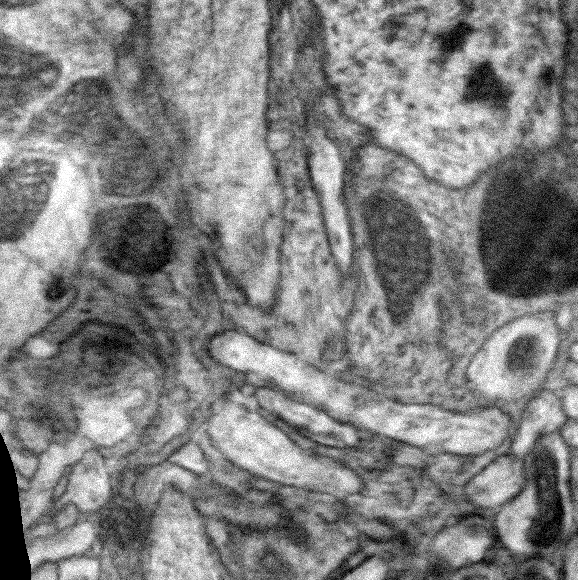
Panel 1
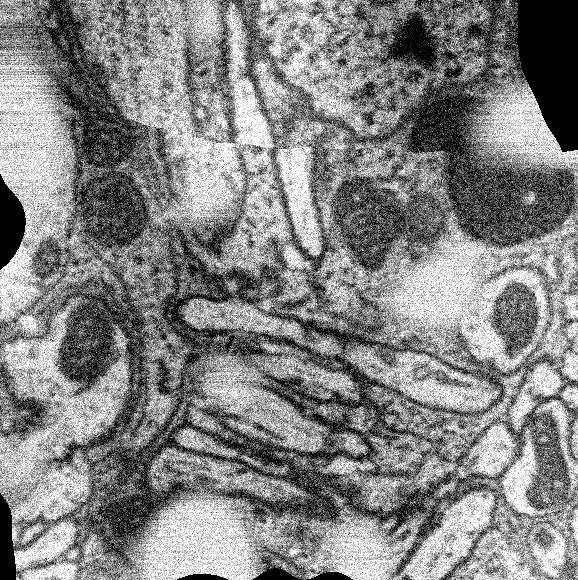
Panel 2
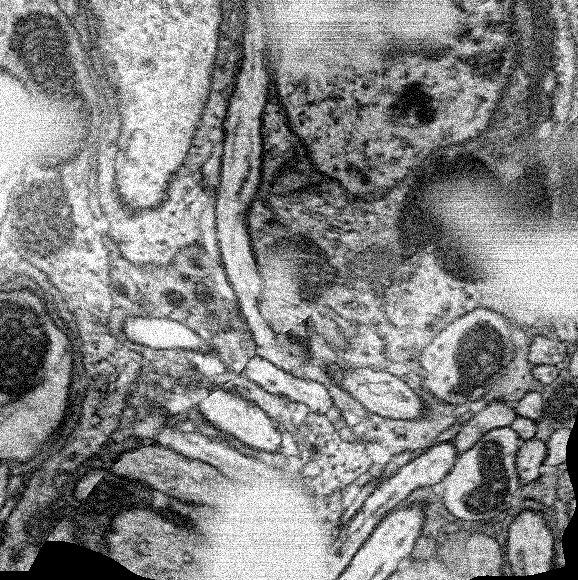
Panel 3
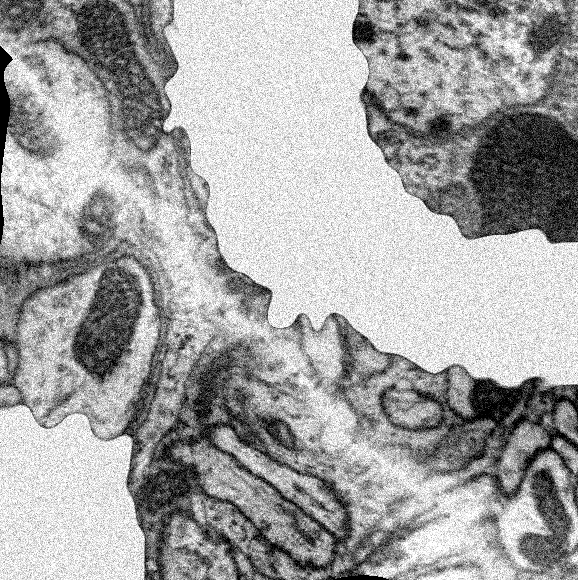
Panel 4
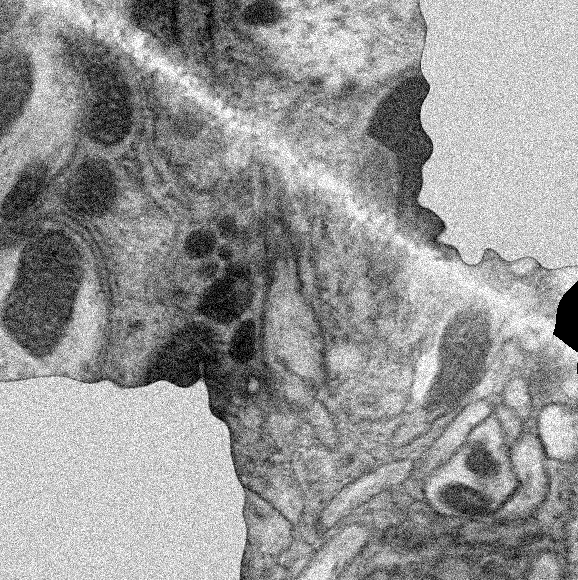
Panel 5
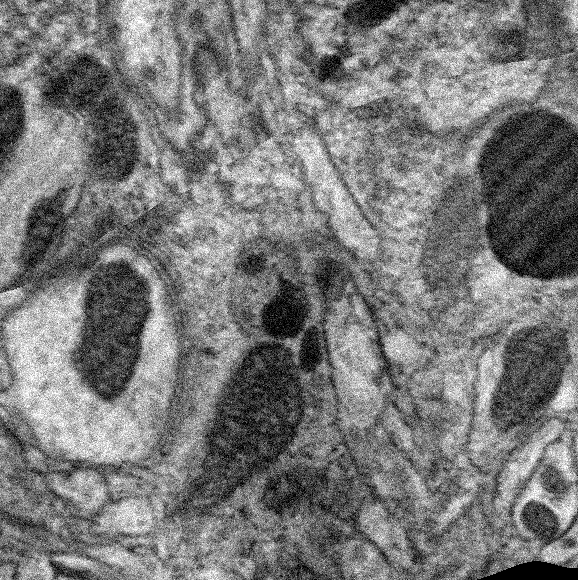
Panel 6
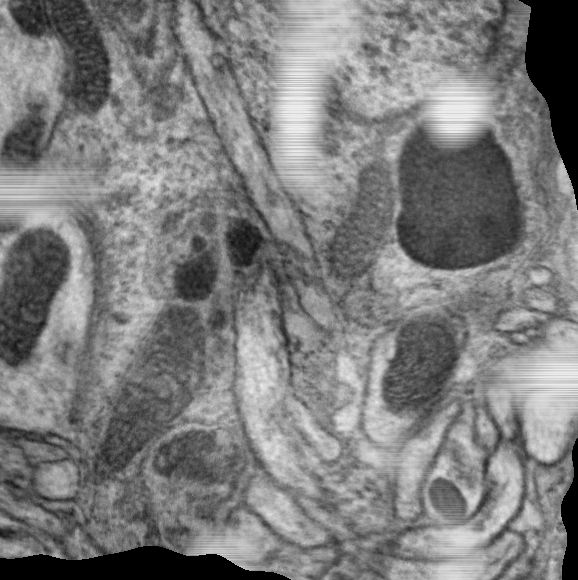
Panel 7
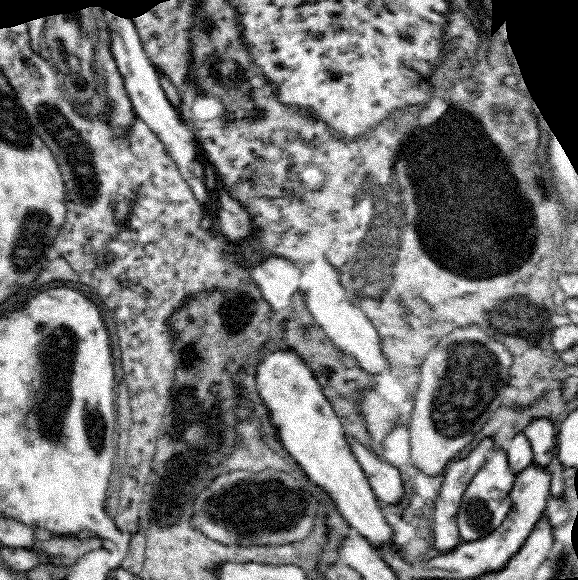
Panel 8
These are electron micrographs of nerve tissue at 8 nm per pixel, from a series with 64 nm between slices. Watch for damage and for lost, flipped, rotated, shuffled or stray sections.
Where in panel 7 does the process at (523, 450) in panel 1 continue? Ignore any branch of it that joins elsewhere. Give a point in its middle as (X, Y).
(420, 451)

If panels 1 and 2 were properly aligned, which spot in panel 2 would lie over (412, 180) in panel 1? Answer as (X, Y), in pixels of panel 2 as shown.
(378, 153)

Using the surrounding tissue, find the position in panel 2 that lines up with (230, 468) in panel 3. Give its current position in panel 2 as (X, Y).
(260, 466)

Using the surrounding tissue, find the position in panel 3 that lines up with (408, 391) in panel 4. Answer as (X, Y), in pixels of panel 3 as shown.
(379, 377)

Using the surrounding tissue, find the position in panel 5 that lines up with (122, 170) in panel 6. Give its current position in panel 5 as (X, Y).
(118, 133)

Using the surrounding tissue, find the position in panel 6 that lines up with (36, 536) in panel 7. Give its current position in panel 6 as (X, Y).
(112, 573)

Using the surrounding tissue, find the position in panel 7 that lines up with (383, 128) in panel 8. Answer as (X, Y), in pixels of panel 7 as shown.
(409, 115)

